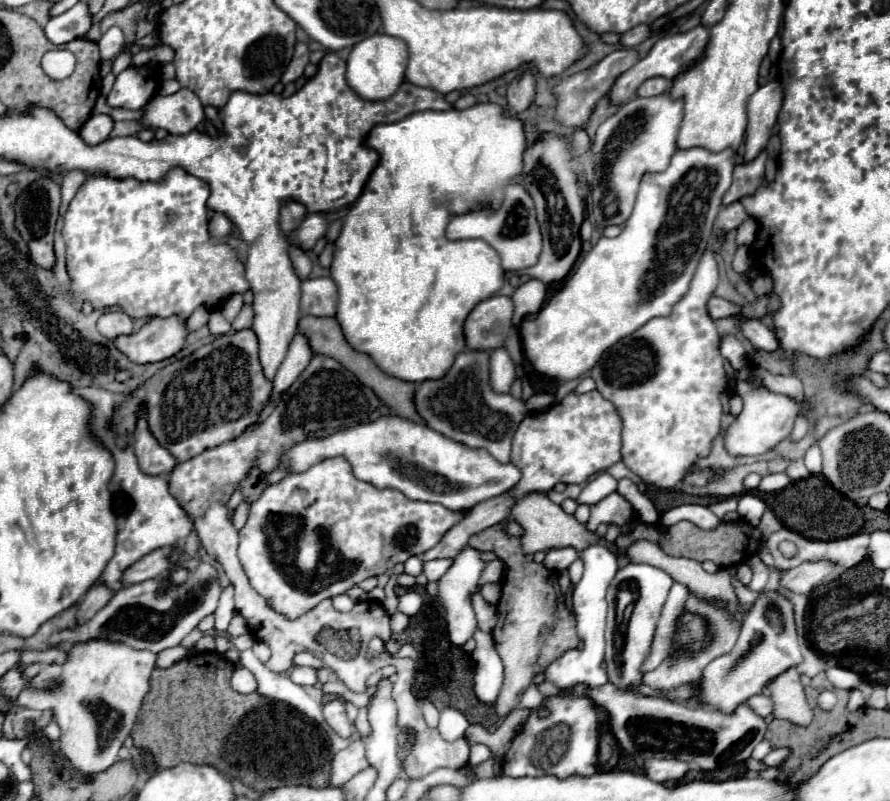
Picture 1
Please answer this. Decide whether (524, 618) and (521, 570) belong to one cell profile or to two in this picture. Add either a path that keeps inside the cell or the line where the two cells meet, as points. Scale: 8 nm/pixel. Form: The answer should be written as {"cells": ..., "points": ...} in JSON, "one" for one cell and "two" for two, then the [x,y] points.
{"cells":"one","points":[[528,592]]}

